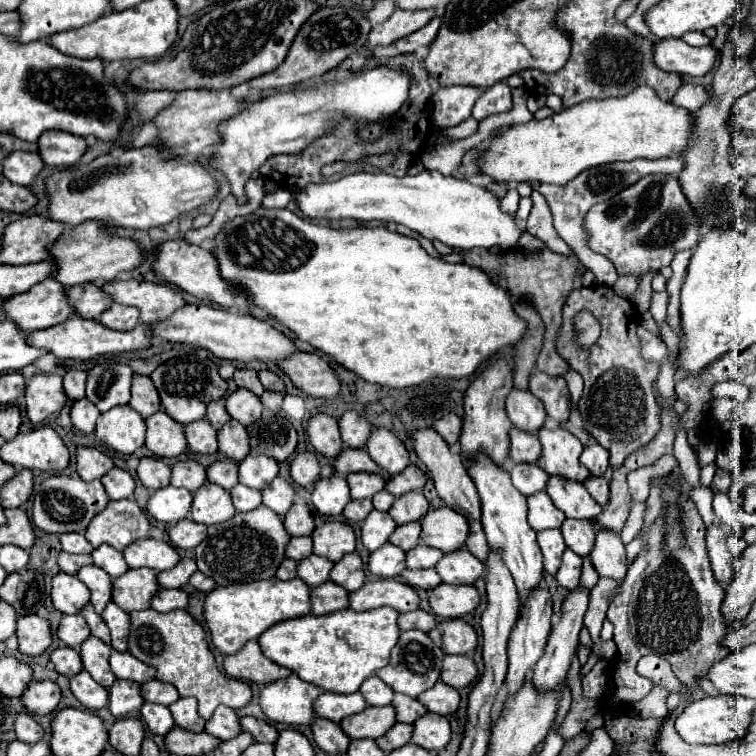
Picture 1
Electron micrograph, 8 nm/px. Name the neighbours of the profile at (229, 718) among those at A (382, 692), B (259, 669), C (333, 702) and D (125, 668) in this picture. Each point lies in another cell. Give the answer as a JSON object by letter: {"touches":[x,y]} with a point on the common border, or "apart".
{"A":"apart","B":"apart","C":"apart","D":"apart"}

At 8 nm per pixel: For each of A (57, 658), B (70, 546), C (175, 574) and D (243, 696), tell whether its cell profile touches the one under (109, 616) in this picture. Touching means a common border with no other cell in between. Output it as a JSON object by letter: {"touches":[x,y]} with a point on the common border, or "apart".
{"A":"apart","B":"apart","C":"apart","D":{"touches":[129,632]}}

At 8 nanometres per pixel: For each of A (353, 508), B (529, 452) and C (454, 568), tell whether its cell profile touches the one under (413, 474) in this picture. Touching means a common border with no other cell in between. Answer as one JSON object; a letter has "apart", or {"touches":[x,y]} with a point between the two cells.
{"A":"apart","B":"apart","C":"apart"}

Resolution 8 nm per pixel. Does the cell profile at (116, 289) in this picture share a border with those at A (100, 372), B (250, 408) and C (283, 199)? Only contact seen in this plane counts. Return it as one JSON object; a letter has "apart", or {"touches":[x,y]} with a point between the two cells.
{"A":"apart","B":"apart","C":"apart"}

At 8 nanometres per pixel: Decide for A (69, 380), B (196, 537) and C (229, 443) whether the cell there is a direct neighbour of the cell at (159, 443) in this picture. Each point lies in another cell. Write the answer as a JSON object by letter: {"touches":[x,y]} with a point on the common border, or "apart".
{"A":"apart","B":"apart","C":"apart"}

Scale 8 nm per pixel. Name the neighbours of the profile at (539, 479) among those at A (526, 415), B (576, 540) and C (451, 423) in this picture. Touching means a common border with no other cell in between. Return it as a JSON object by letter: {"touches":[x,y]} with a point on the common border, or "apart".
{"A":"apart","B":"apart","C":"apart"}

